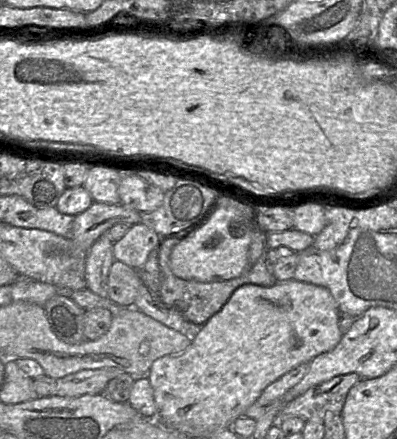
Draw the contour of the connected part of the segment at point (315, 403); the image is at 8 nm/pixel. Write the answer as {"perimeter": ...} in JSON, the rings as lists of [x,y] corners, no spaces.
{"perimeter":[[[348,373],[309,388],[281,408],[276,423],[288,417],[323,422],[327,412],[341,414],[347,393],[361,379],[357,373]]]}

